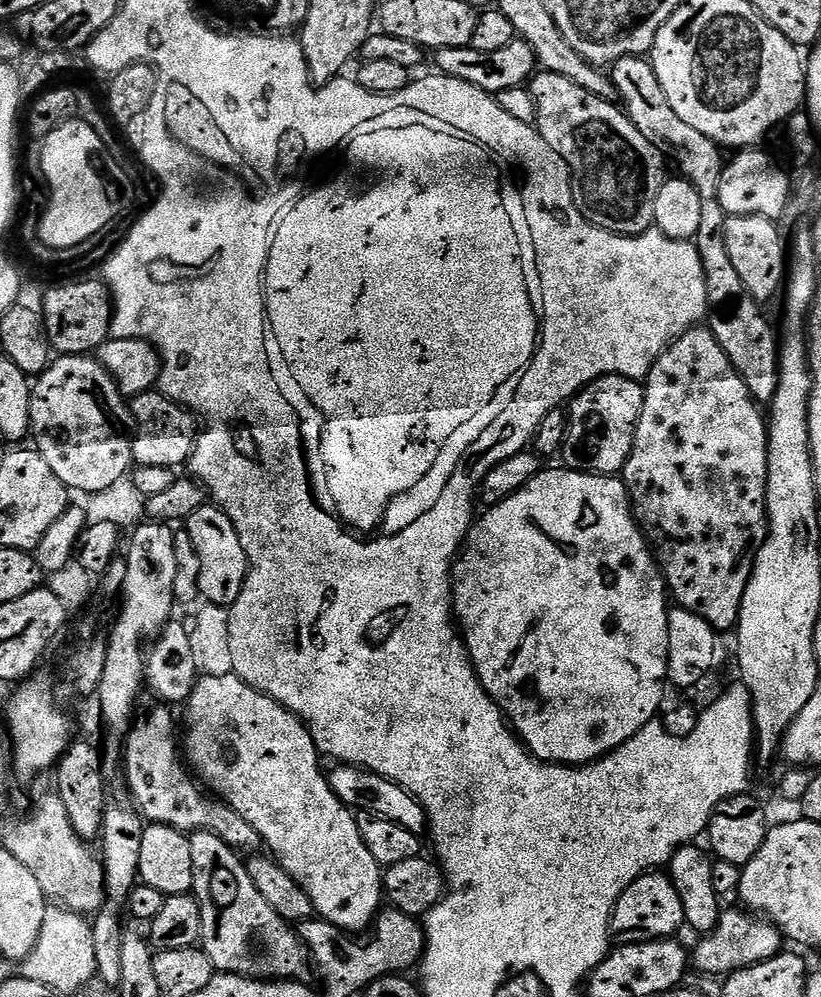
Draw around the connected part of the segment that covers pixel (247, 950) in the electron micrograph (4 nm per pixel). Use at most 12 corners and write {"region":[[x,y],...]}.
{"region":[[188,836],[217,973],[303,981],[308,949],[241,853]]}

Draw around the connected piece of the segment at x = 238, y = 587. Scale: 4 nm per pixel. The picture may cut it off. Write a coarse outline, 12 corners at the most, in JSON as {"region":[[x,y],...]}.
{"region":[[205,502],[186,530],[199,595],[232,608],[248,577],[234,522]]}

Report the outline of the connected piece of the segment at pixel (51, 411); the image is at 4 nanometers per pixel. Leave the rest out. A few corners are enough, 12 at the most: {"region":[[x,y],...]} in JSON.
{"region":[[91,355],[35,377],[30,440],[94,493],[133,467],[134,421]]}

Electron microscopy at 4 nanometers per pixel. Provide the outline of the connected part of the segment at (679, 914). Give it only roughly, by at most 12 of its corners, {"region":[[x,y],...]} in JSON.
{"region":[[653,870],[612,911],[617,945],[667,940],[683,929],[672,877]]}

